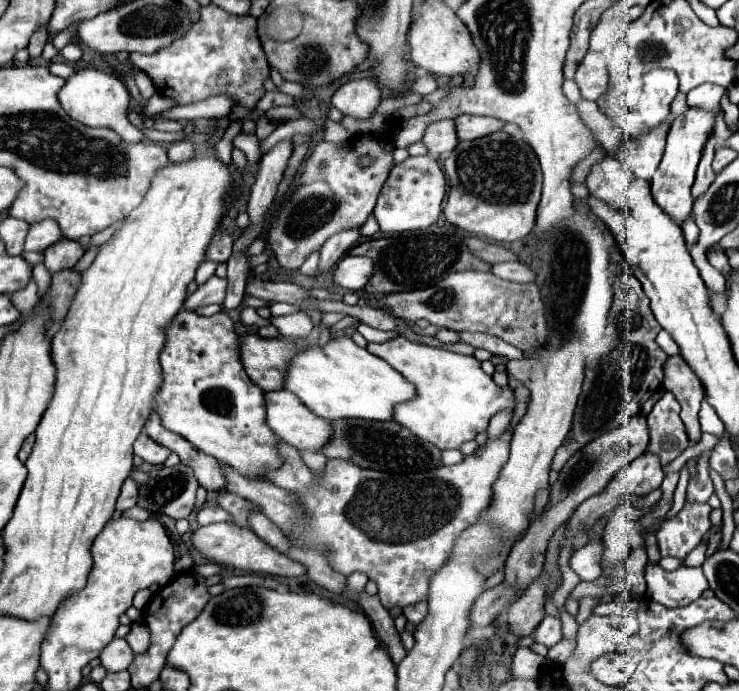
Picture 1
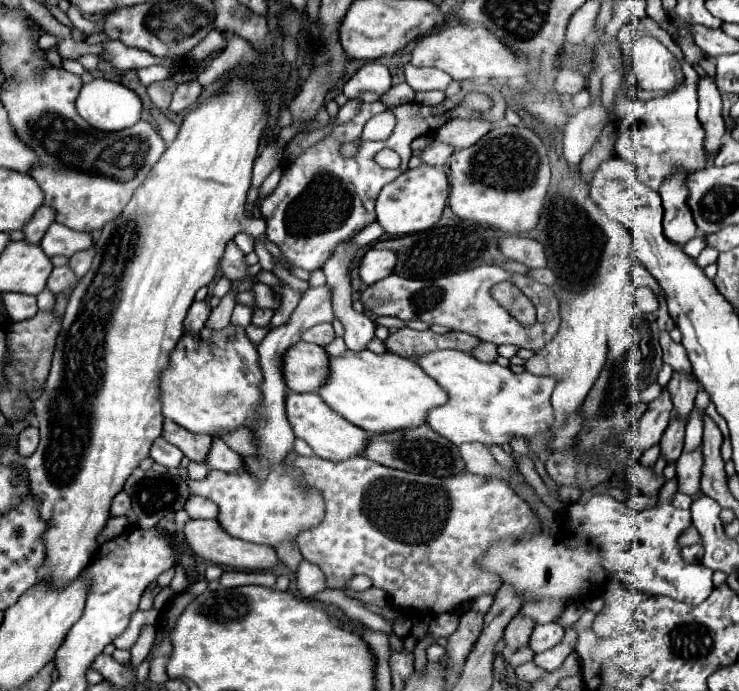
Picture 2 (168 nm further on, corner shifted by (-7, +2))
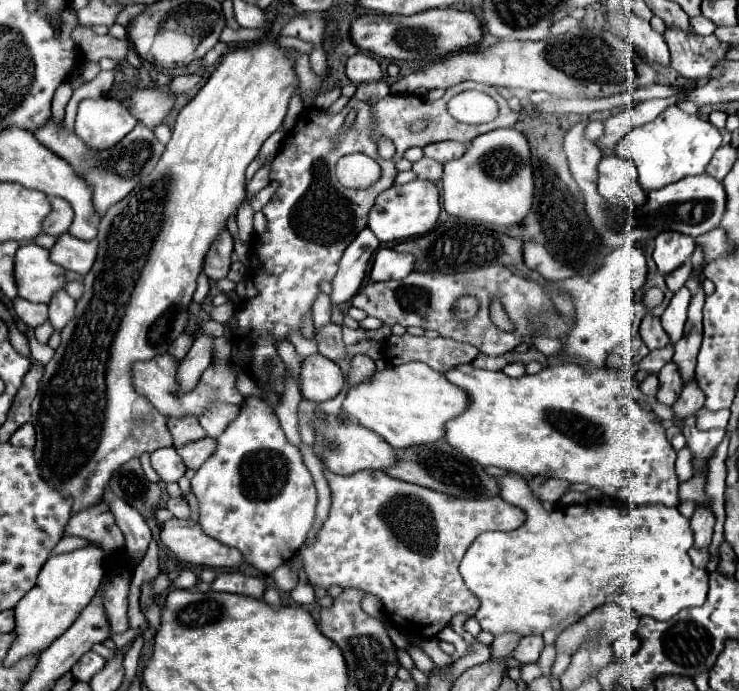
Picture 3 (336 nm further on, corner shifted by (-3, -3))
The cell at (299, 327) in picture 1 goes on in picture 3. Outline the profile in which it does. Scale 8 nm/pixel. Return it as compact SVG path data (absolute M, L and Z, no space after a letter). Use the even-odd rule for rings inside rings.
M330 323L324 329L320 329L316 333L316 343L318 343L318 349L324 357L328 357L332 361L346 359L346 345L342 341L342 327L340 325Z

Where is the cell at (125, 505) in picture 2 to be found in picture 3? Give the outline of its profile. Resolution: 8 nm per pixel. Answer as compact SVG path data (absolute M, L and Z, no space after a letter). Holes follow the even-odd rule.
M96 503L80 513L74 513L66 525L64 535L82 537L90 543L102 546L106 553L124 547L124 536L108 513L106 503Z

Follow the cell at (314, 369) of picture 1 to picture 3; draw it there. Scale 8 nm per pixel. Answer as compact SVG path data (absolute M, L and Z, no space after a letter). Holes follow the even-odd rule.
M404 363L398 367L388 367L384 371L376 371L370 383L360 383L356 387L350 387L344 399L342 409L352 415L360 425L366 429L378 433L384 441L388 441L394 449L408 449L410 445L432 445L432 441L444 439L446 423L452 417L458 417L468 409L468 393L464 393L460 387L452 385L444 373L434 371L432 367L424 363Z

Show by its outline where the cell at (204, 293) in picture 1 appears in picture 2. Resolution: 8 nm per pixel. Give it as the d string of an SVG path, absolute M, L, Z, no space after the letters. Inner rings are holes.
M194 302L186 314L186 320L184 320L184 330L186 332L198 332L204 328L206 320L210 316L210 306L208 302Z

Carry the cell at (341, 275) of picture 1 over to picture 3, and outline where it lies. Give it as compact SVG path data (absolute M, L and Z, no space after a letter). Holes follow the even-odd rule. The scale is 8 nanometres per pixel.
M390 247L378 249L372 265L370 279L372 281L388 281L388 279L402 279L414 269L416 259L410 253L396 253Z

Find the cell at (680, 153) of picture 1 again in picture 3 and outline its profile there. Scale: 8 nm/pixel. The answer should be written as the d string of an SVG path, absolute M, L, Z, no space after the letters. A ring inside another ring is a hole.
M660 233L654 247L654 261L658 265L658 271L662 275L672 273L688 261L694 247L694 239L684 233Z

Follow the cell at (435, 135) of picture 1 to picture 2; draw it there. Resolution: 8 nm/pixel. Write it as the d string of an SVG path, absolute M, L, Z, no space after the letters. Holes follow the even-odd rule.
M434 140L428 150L424 148L422 152L422 162L430 164L430 166L444 166L448 162L448 158L452 156L454 148L450 144L440 144L440 140Z

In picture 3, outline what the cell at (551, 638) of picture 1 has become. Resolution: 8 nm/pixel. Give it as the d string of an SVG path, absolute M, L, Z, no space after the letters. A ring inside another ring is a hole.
M522 637L516 645L516 649L512 651L512 657L518 663L536 663L542 649L544 649L542 637Z

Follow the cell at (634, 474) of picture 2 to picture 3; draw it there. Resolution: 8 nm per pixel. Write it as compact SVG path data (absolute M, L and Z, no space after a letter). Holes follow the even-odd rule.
M566 363L544 367L536 375L512 379L502 371L484 371L474 369L472 365L460 365L448 371L446 377L450 383L464 389L472 399L466 413L448 421L446 441L480 465L500 467L522 477L548 475L570 483L586 483L588 487L596 487L608 497L624 499L632 505L662 501L668 507L678 507L682 503L678 495L680 481L674 471L676 451L666 439L666 427L662 421L658 421L652 411L640 407L624 391L624 383L628 381L630 371L604 367L592 369L592 373L584 373L580 365Z

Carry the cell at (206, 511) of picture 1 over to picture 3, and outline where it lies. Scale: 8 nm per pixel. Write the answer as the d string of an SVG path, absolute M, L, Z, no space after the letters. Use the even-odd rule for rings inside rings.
M178 497L178 499L168 499L166 509L168 509L174 517L178 517L178 519L188 519L188 517L190 517L190 505L188 505L186 499L182 499L182 497Z

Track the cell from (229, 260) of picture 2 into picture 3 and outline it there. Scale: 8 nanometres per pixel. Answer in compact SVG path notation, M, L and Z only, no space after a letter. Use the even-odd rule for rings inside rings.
M228 229L220 233L220 237L210 245L204 259L204 273L210 279L224 279L230 269L230 255L234 249L234 239Z

